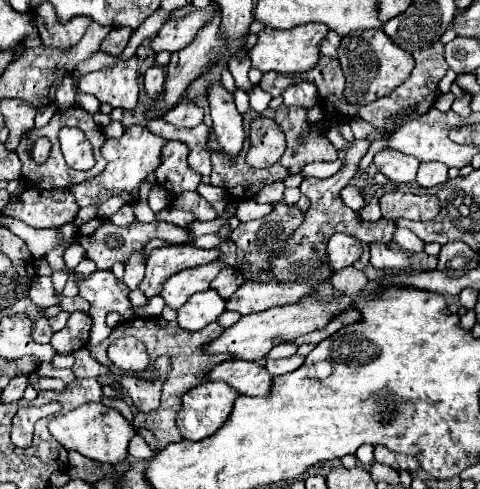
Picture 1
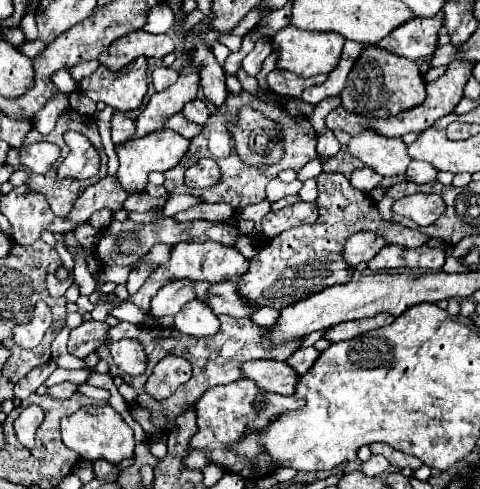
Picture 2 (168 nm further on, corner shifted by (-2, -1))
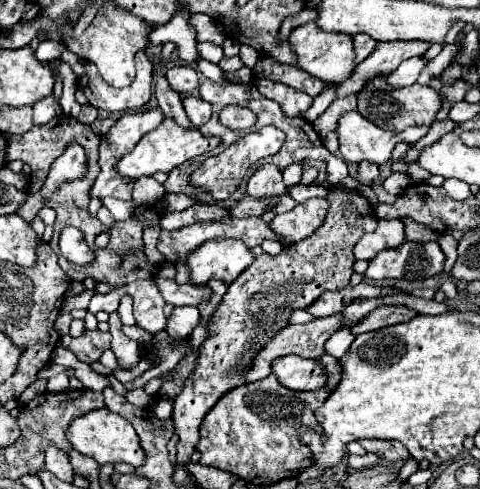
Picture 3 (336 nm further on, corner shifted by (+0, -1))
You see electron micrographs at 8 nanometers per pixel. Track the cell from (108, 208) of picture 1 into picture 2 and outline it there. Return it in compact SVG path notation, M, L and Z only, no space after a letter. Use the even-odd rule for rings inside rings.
M135 193L135 195L127 197L127 201L123 203L123 209L127 209L127 211L139 211L141 213L141 211L147 211L151 207L163 207L165 201L167 201L167 197L169 195L163 195L161 199L155 199L151 195L147 195L147 193L143 193L143 195Z

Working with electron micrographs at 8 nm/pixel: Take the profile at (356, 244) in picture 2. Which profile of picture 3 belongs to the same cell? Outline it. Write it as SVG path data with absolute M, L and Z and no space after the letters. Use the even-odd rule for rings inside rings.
M377 219L377 229L365 233L355 245L355 259L373 259L377 253L399 247L405 241L405 225L399 219Z

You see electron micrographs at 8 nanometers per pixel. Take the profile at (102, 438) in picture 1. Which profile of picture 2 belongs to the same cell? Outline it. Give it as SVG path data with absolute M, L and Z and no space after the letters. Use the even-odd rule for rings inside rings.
M107 403L101 407L81 407L77 413L61 419L61 437L63 443L79 453L83 459L95 461L105 459L109 463L119 463L123 459L133 457L133 429L123 421L123 417Z

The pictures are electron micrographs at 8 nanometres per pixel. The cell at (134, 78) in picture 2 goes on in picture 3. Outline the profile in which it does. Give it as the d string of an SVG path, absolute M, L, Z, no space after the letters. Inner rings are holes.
M145 51L137 53L135 63L137 63L137 77L125 89L115 89L115 87L107 85L99 77L97 67L93 63L85 63L85 77L87 79L85 79L85 85L83 85L83 79L79 79L79 85L81 85L81 91L87 95L89 105L99 107L109 113L123 113L127 109L141 109L143 105L147 105L151 99L153 65L147 59Z

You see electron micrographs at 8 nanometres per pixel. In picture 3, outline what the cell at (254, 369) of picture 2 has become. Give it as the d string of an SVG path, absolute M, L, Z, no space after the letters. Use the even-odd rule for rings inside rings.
M287 355L273 361L273 373L279 377L281 385L293 391L313 391L327 383L323 365L317 359L301 359L297 355Z

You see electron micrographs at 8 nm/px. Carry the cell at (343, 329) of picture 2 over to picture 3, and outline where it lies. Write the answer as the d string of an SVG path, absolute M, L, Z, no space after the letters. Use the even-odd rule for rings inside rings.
M379 307L375 309L373 313L369 313L367 317L363 317L357 325L351 327L351 333L353 335L361 335L365 331L377 331L377 329L383 329L383 327L389 327L389 325L397 325L397 323L405 323L409 319L413 319L417 315L417 311L409 309L409 307Z

